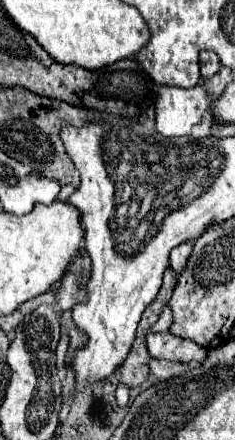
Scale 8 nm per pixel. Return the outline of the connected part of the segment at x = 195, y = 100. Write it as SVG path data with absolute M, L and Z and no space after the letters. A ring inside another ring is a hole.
M201 85L191 89L183 87L159 87L157 89L157 103L155 103L155 131L165 137L187 137L193 125L201 123L203 113L209 109L211 101L207 91Z

